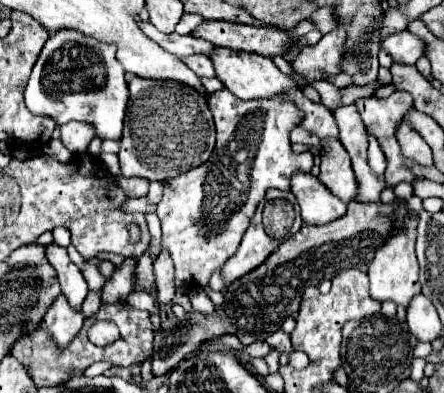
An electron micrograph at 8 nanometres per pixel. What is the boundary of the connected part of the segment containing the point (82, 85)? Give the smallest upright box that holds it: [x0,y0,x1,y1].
[25,30,129,140]

